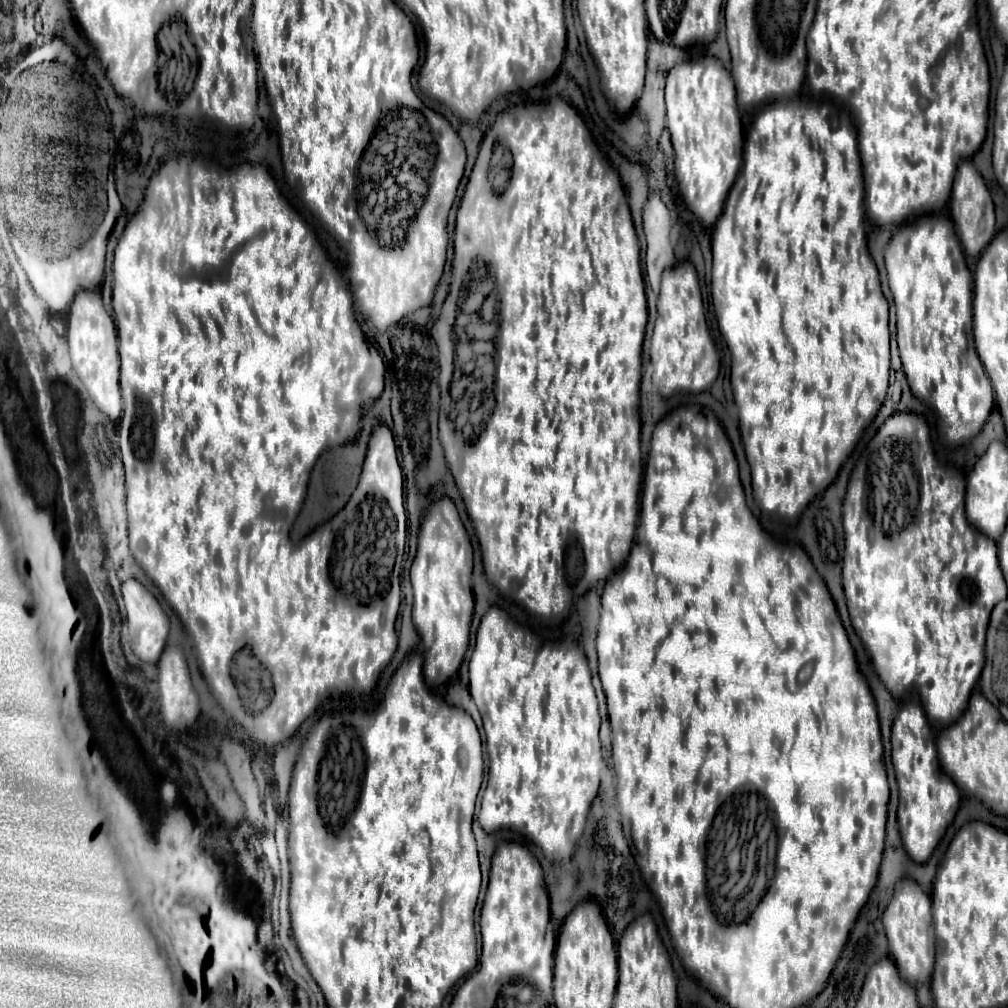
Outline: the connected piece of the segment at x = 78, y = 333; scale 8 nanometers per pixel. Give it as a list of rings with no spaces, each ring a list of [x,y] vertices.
[[[78,289],[68,311],[66,337],[68,337],[72,367],[80,377],[82,385],[86,387],[90,399],[110,419],[118,419],[122,413],[122,399],[120,399],[120,385],[118,385],[118,375],[120,375],[118,339],[116,339],[114,321],[104,309],[102,295],[98,291]]]

